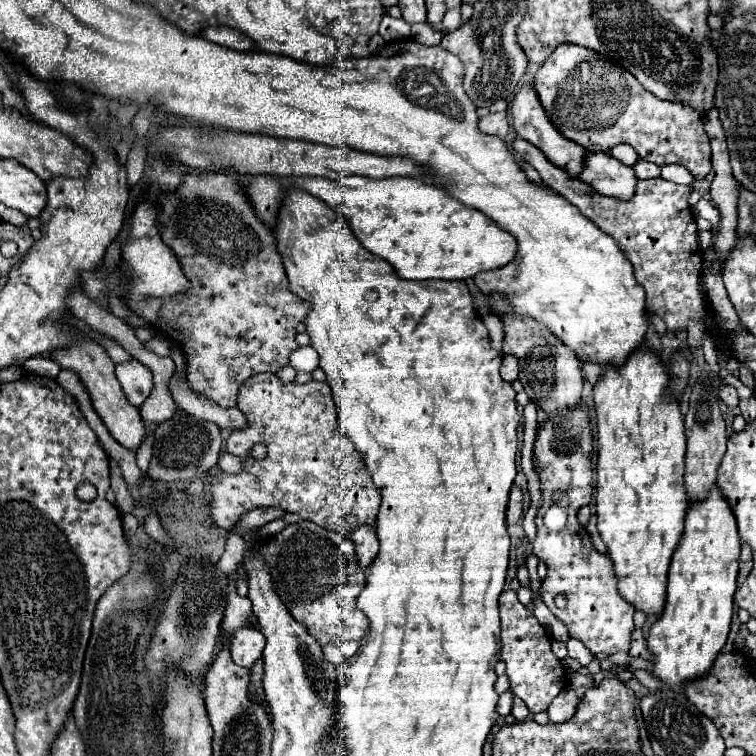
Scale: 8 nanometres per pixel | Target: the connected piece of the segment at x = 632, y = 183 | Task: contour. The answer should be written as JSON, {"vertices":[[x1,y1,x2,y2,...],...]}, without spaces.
{"vertices":[[586,154,584,170,580,180,586,182,602,196,612,196,618,200,630,200,636,194,636,174,632,168,616,162,608,154]]}

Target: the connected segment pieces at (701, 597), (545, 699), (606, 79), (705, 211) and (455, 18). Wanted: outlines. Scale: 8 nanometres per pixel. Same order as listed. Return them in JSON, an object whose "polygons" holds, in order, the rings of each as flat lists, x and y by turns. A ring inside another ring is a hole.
{"polygons":[[[712,486,702,502,688,506,684,534,670,562,668,598,660,620,648,636,648,650,654,654,652,674,668,686,706,674,730,632,734,592,738,578,740,536,734,512,718,486]],[[504,590,500,594,500,620,502,620,502,650,500,660,506,664,506,676,510,680,510,690,522,698,532,714,546,712,550,702,566,688,566,670,562,660,550,650,552,638,546,628,536,622,534,614,520,604,514,590]],[[560,44,536,72,532,86,556,130,564,138,584,146,586,150,606,152,618,144,630,144,640,158,654,162,658,166,680,164,688,168,696,180,706,178,706,174,712,168,710,138,704,130,704,116,700,116,698,110,692,110,680,102,660,100,658,96,650,94,628,70,610,62,602,54,596,54,588,48,580,48,576,44]],[[698,200,698,204,692,208,692,214,694,214,694,218,706,218,706,220,710,220,710,224,712,224,710,232,712,232,712,242,714,242,716,226,720,222,720,212,714,210,714,206,708,200]],[[460,6,450,8,450,10,446,12,446,16,444,16,442,24,444,24,446,32,452,32,454,28,458,28,458,26,460,26]]]}

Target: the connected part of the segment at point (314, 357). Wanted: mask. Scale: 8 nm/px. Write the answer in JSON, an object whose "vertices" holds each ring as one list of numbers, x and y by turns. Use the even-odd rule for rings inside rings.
{"vertices":[[302,346,296,348,290,356,290,364,300,372,312,372,314,368,318,368,318,354,312,346]]}

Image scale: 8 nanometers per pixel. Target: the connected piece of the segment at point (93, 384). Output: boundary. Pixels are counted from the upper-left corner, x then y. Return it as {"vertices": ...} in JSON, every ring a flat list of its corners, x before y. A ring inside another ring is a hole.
{"vertices":[[84,340,84,342,76,342,68,350,56,350,56,352,52,352,52,360,58,362,62,368,72,368,72,370,78,372,78,376,84,382,84,386,88,388,88,394,92,394,92,402,96,406,96,412,104,420,104,424,110,430,110,434,124,448,138,450,138,446,142,444,142,438,144,438,144,422,140,418,138,408,132,406,128,402,128,398,124,396,122,386,120,386,120,382,114,376,114,362,108,356,106,348,102,348,98,342]]}

